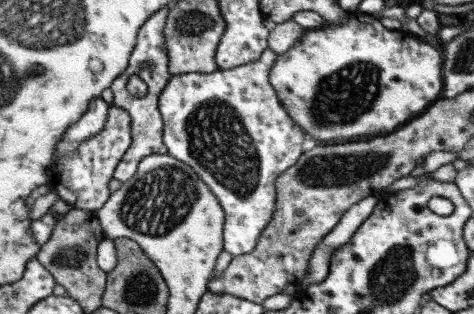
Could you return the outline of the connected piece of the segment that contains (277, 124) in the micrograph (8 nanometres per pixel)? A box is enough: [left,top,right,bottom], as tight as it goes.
[157,48,306,258]

